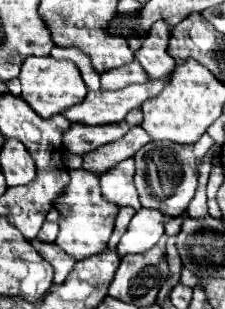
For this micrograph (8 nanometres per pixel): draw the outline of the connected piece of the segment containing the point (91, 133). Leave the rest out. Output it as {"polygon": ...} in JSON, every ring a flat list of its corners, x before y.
{"polygon":[[132,110,122,122,106,124,106,126,86,126,86,124,70,124,70,130,62,136,62,146,68,154,86,154,96,150,102,144,114,142,124,136,132,126,142,122,142,112]]}

